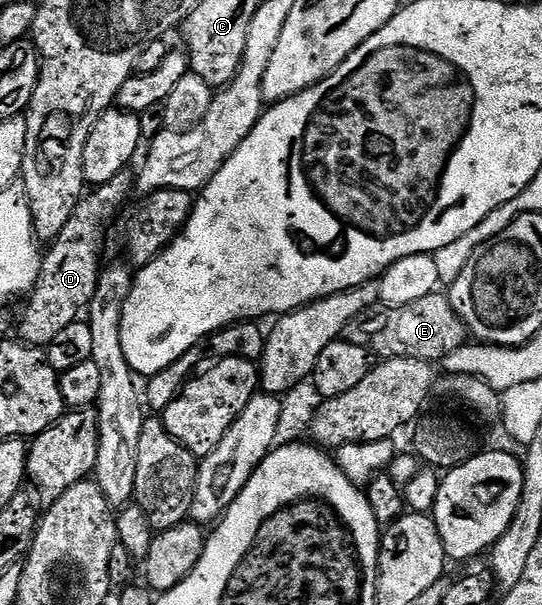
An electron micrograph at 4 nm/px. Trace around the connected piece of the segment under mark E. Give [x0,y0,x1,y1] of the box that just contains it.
[343,291,468,363]

